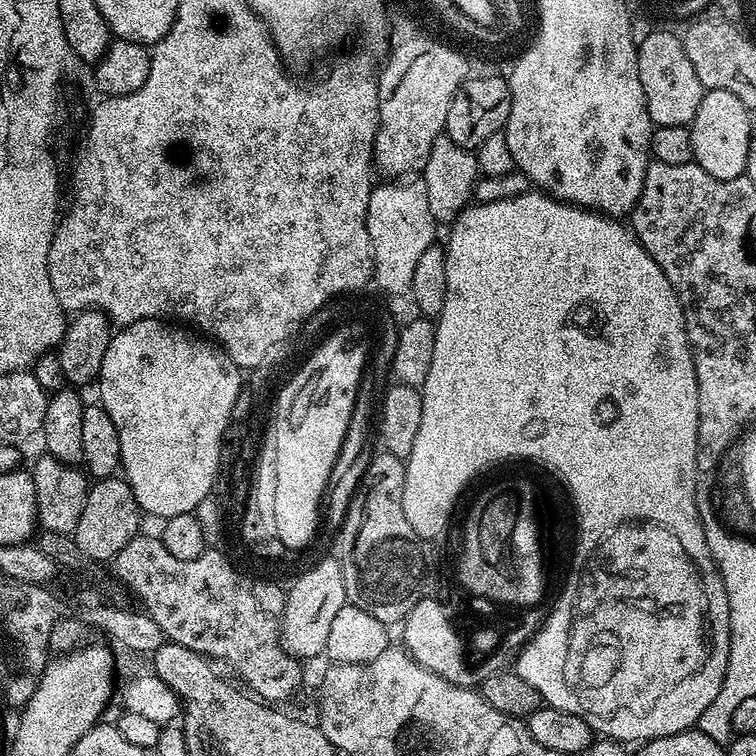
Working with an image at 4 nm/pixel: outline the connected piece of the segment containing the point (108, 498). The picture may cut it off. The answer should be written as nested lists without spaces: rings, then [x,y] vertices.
[[[119,475],[97,479],[88,489],[86,506],[74,533],[79,549],[87,557],[103,562],[115,561],[116,556],[141,531],[142,513],[127,480]]]

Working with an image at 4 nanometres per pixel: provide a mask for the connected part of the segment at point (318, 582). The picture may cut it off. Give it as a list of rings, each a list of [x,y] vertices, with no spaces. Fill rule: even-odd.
[[[339,559],[320,560],[309,572],[304,572],[292,584],[292,589],[287,589],[284,597],[284,616],[280,620],[280,642],[284,645],[285,651],[297,658],[304,656],[321,655],[326,646],[326,638],[330,638],[330,626],[334,623],[334,617],[338,610],[342,610],[344,599],[344,579],[340,569]]]

